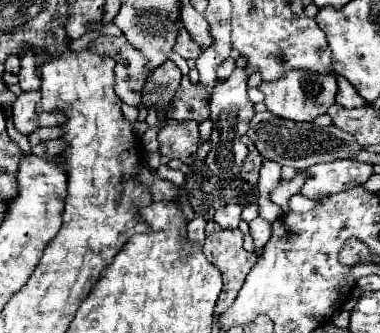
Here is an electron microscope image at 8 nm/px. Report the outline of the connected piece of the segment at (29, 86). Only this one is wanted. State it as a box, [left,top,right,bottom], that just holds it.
[20,48,40,92]

